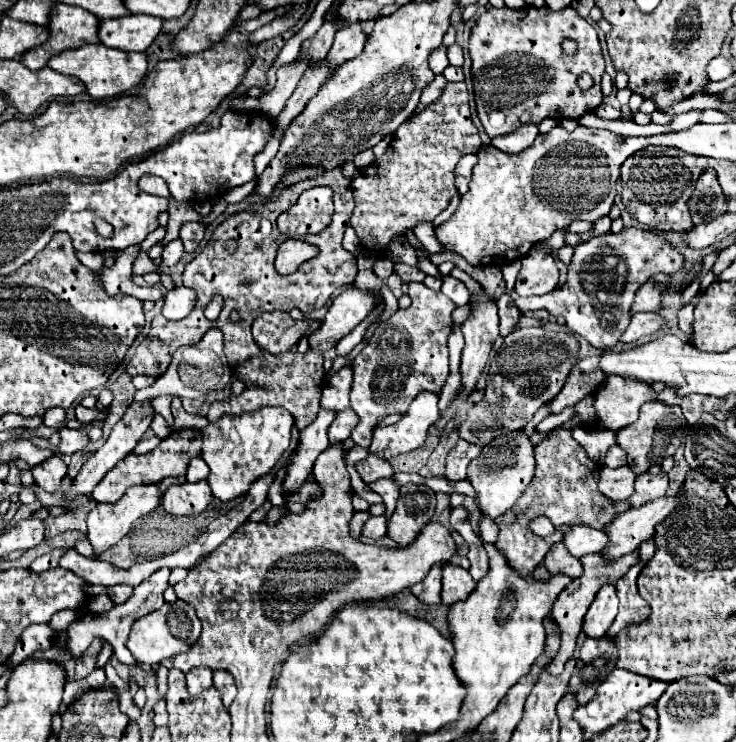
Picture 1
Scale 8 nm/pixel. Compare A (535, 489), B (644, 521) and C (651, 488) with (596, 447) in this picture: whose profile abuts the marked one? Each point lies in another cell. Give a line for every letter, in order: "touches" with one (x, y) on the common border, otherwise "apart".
A: touches (579, 425)
B: apart
C: apart

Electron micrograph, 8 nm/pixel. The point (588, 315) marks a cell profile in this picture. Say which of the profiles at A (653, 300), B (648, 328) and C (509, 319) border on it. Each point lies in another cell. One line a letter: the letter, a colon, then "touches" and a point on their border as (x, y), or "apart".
A: touches (635, 294)
B: touches (625, 328)
C: touches (515, 302)

